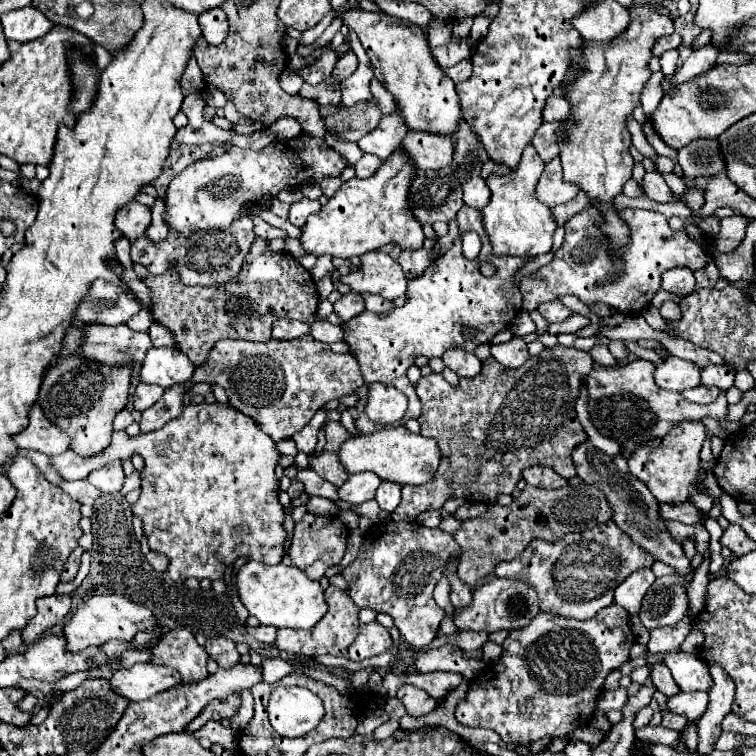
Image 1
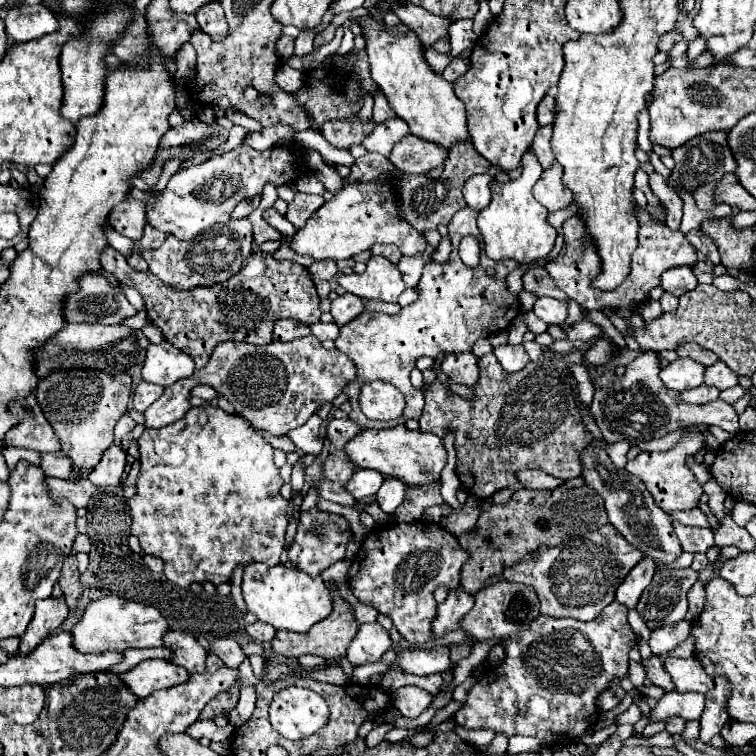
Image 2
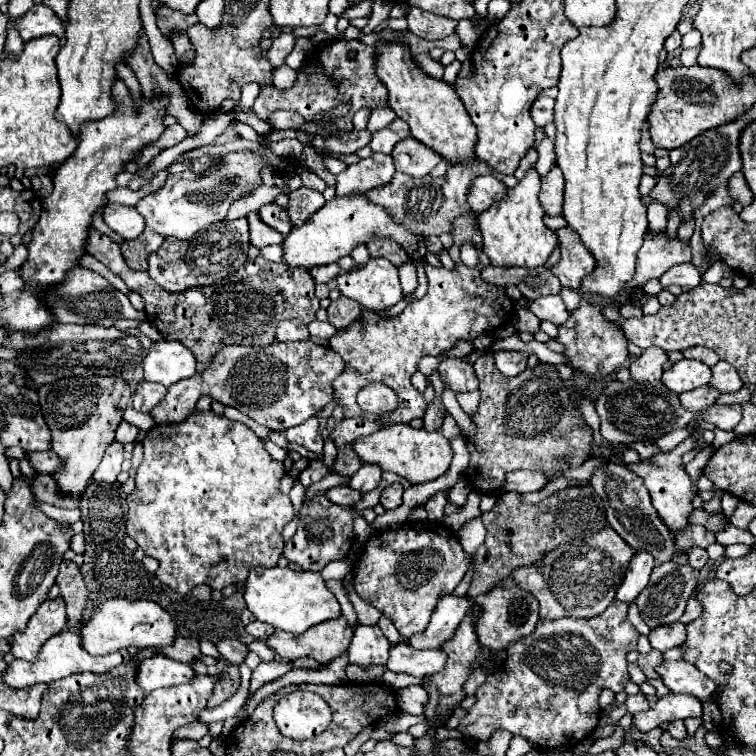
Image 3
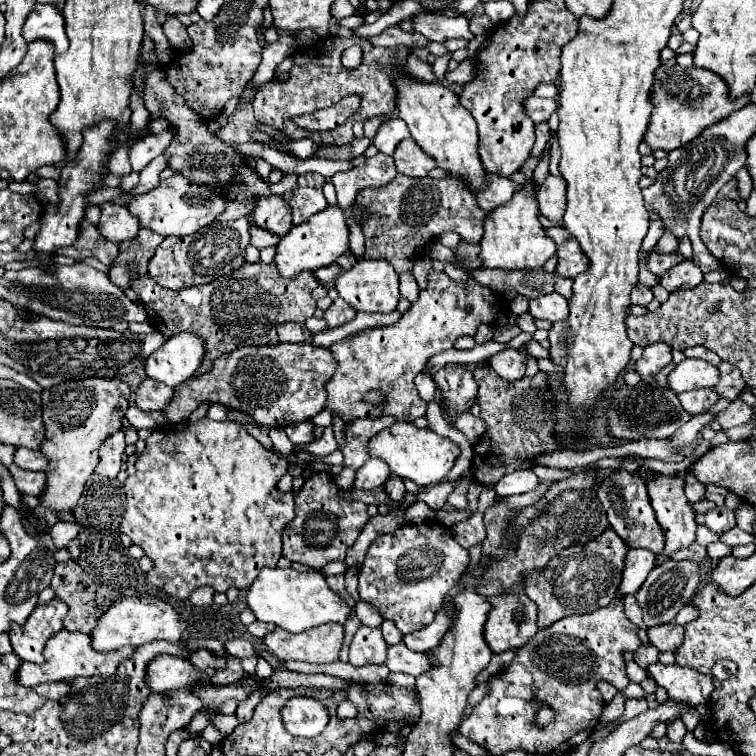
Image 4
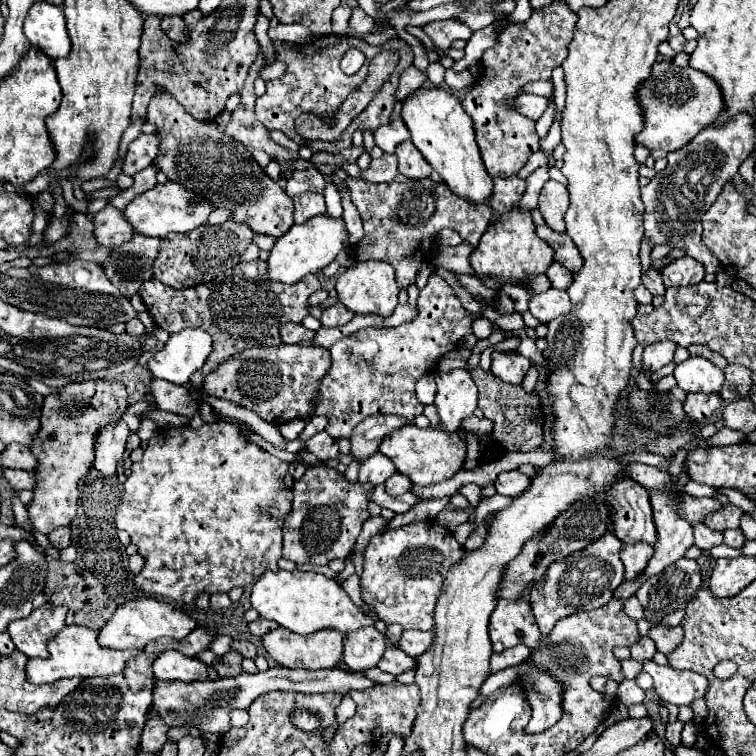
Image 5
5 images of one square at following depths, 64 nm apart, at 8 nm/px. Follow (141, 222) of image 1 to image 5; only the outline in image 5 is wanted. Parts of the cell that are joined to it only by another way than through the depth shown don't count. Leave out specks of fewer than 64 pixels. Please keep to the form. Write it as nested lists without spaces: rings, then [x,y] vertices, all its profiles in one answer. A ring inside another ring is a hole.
[[[106,206],[98,214],[94,214],[92,222],[94,222],[96,242],[100,242],[108,248],[116,248],[116,246],[128,242],[134,234],[132,226],[124,220],[122,212],[116,210],[114,206]]]

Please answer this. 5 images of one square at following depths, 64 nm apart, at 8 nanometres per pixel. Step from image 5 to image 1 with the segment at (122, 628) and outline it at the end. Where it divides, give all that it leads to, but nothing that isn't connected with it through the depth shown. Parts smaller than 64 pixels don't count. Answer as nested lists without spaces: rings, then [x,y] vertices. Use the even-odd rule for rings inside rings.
[[[110,594],[110,596],[92,596],[84,606],[78,608],[78,612],[72,616],[72,620],[64,626],[64,636],[68,638],[68,650],[80,652],[90,646],[102,646],[110,640],[120,642],[132,642],[136,632],[156,632],[160,634],[158,618],[140,604],[134,604],[122,596]]]

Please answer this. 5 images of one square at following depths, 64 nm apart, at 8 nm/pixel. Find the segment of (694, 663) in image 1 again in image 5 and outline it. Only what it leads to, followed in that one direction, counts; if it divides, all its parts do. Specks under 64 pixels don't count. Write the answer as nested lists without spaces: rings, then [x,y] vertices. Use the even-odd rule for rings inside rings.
[[[652,660],[644,662],[644,670],[654,678],[654,692],[658,698],[676,706],[688,706],[696,698],[702,698],[708,686],[708,680],[692,670],[658,666]]]

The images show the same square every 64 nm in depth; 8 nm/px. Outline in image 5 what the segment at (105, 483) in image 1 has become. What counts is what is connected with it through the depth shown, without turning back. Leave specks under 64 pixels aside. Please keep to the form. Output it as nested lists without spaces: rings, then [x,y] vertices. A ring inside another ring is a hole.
[[[122,420],[120,424],[108,424],[106,430],[102,430],[96,436],[96,458],[94,468],[104,476],[114,476],[118,462],[124,454],[126,438],[130,436],[128,424]]]

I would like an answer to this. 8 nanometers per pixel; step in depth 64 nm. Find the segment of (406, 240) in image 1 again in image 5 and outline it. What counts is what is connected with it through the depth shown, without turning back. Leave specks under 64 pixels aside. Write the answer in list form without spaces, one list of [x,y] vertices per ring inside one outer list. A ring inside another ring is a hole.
[[[316,216],[304,224],[294,224],[282,238],[276,240],[268,258],[268,278],[282,284],[296,284],[306,274],[318,274],[326,268],[338,252],[348,246],[348,232],[344,220],[334,220],[330,216]]]

